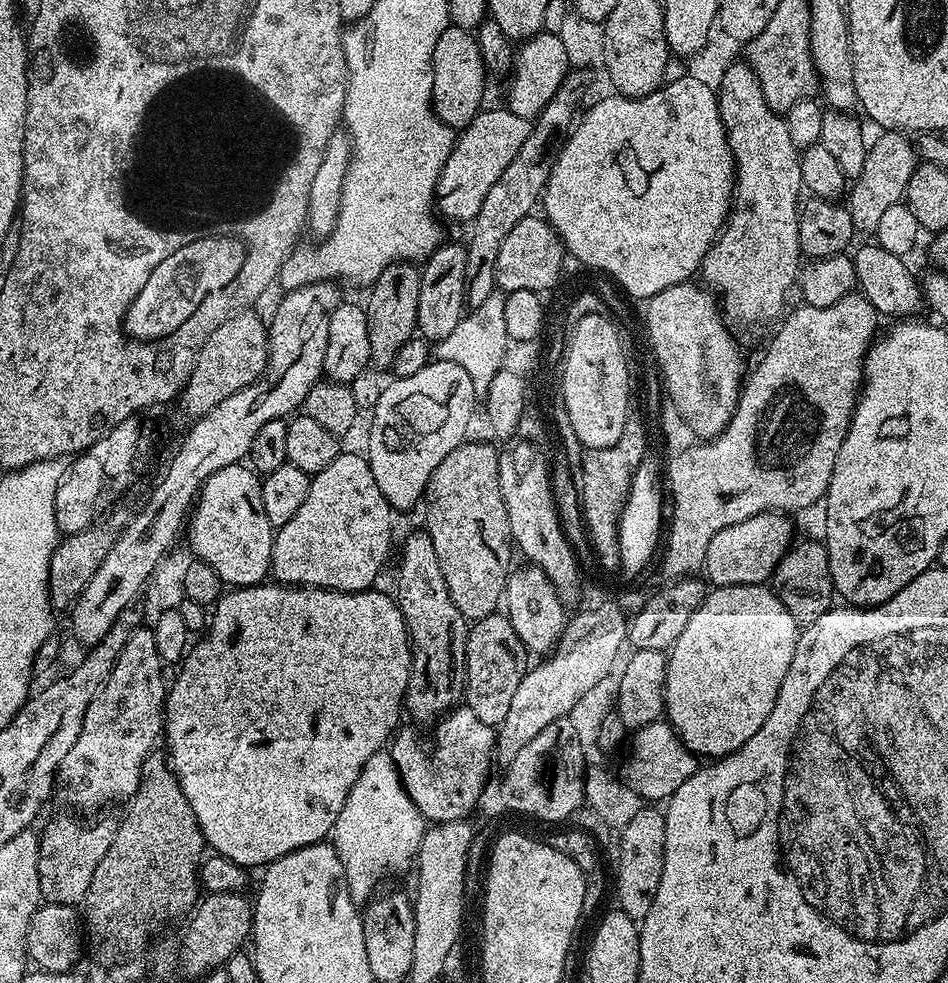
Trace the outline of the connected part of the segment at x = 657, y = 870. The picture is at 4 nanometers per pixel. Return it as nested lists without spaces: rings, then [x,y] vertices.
[[[643,806],[619,834],[620,865],[616,868],[616,900],[620,904],[617,905],[619,911],[639,922],[646,918],[646,914],[650,914],[650,906],[654,906],[654,894],[658,894],[658,882],[662,882],[662,862],[666,850],[663,811],[656,806]]]

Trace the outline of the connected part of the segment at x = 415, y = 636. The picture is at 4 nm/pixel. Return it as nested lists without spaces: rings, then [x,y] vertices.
[[[427,530],[412,532],[404,540],[394,599],[402,610],[408,641],[412,644],[410,682],[404,696],[404,708],[418,723],[432,726],[463,701],[464,655],[470,624],[458,606],[454,606],[450,590],[446,590],[446,578],[442,578],[442,566],[438,566],[438,554],[434,554],[434,542]]]

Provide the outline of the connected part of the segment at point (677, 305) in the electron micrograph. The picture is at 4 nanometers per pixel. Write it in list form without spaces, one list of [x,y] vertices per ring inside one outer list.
[[[685,282],[647,297],[648,340],[652,343],[651,355],[655,359],[663,360],[672,394],[680,404],[680,409],[690,414],[693,428],[696,428],[692,436],[715,438],[728,425],[736,404],[740,401],[742,385],[746,380],[746,368],[744,372],[744,356],[740,353],[731,330],[724,325],[726,320],[717,297],[707,287],[697,284]]]

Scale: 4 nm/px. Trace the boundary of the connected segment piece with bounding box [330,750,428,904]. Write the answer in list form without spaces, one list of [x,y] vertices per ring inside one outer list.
[[[391,751],[375,752],[351,787],[330,833],[352,900],[357,904],[367,903],[387,871],[409,867],[427,829],[427,821],[401,782]]]

